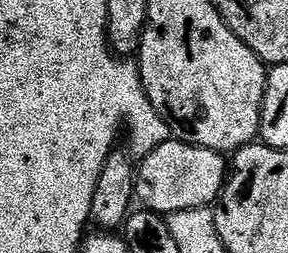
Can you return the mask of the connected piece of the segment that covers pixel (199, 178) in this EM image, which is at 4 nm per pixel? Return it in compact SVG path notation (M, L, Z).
M170 140L139 159L134 174L134 194L143 209L161 216L203 210L219 198L225 177L226 158L221 151Z

